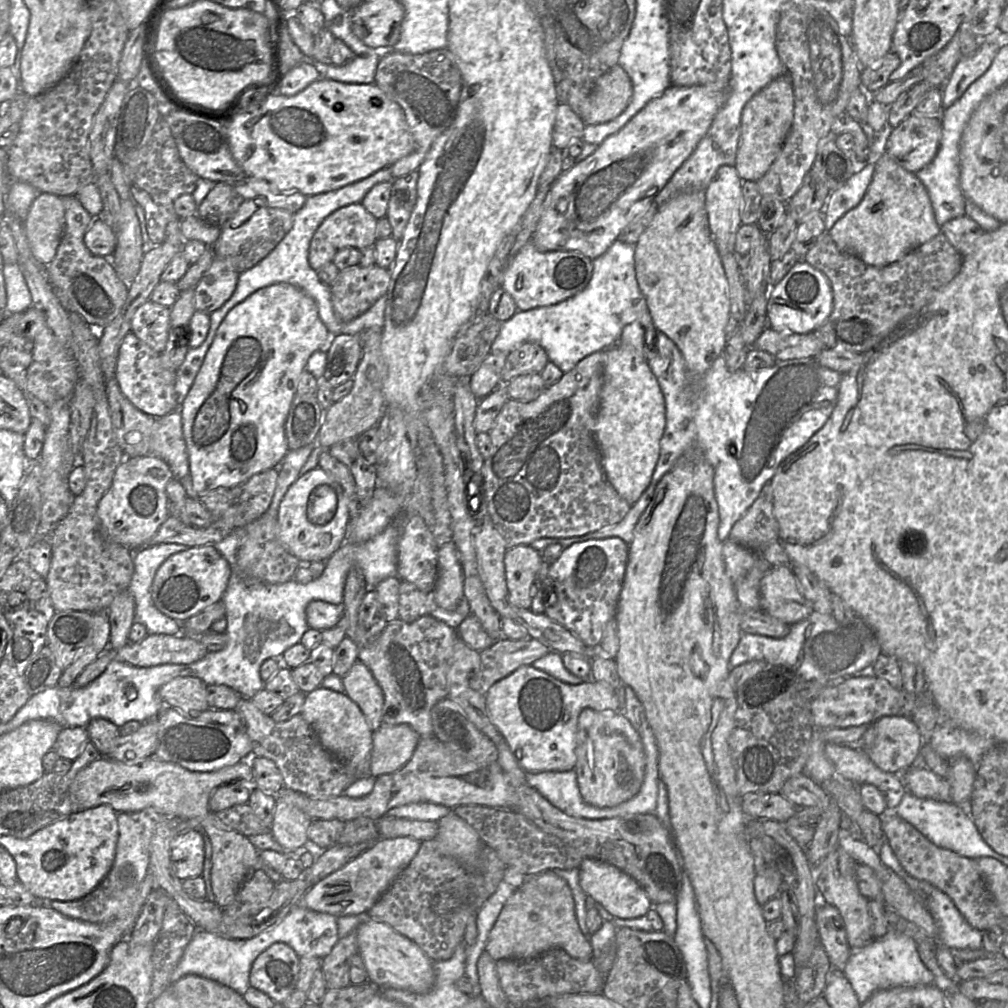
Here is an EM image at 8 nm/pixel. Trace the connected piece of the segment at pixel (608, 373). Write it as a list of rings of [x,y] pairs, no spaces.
[[[620,342],[605,349],[607,359],[594,435],[608,482],[630,505],[651,483],[666,425],[663,392],[643,355]]]

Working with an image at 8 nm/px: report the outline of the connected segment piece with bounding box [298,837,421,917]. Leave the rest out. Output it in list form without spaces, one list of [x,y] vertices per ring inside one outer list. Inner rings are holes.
[[[412,837],[380,838],[361,855],[311,886],[298,904],[335,917],[367,912],[417,854],[421,842]]]

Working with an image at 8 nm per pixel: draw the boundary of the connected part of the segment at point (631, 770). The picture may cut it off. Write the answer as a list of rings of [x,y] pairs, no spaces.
[[[583,709],[577,721],[577,761],[574,767],[583,800],[595,807],[614,807],[640,790],[645,775],[645,753],[638,732],[623,714]]]

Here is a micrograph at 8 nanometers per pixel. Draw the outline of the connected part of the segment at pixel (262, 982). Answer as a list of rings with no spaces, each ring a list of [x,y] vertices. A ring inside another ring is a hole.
[[[286,943],[272,944],[253,962],[250,986],[264,992],[280,1005],[296,987],[299,961],[300,957]]]

